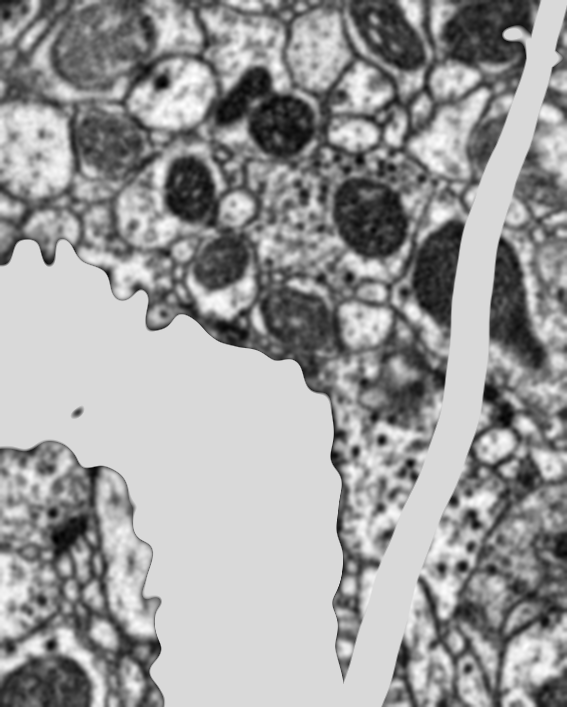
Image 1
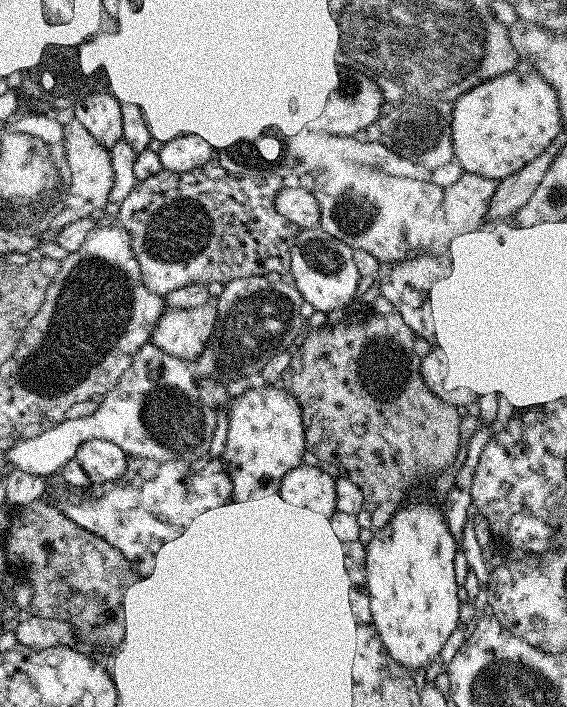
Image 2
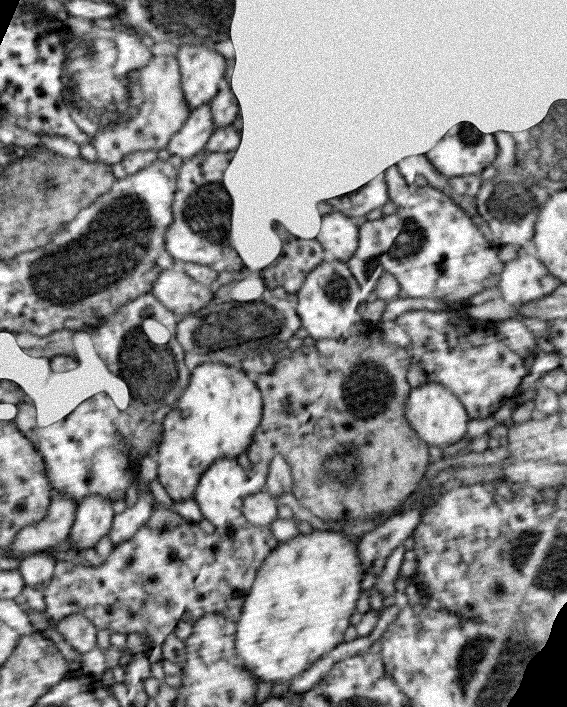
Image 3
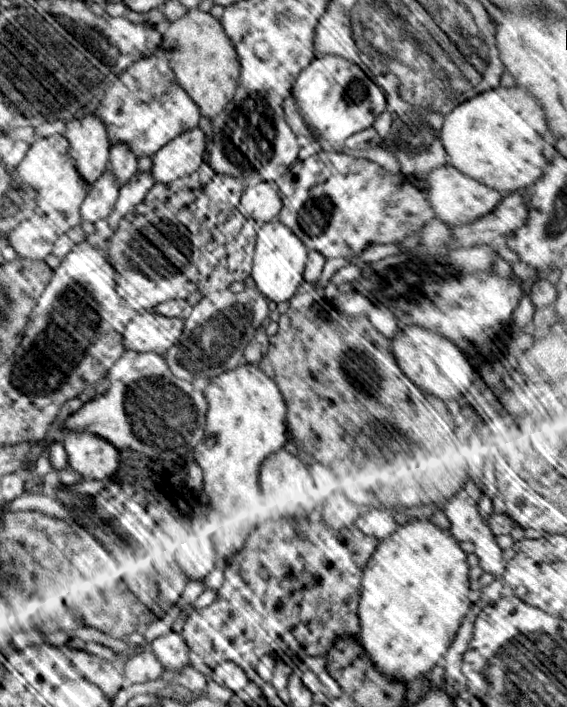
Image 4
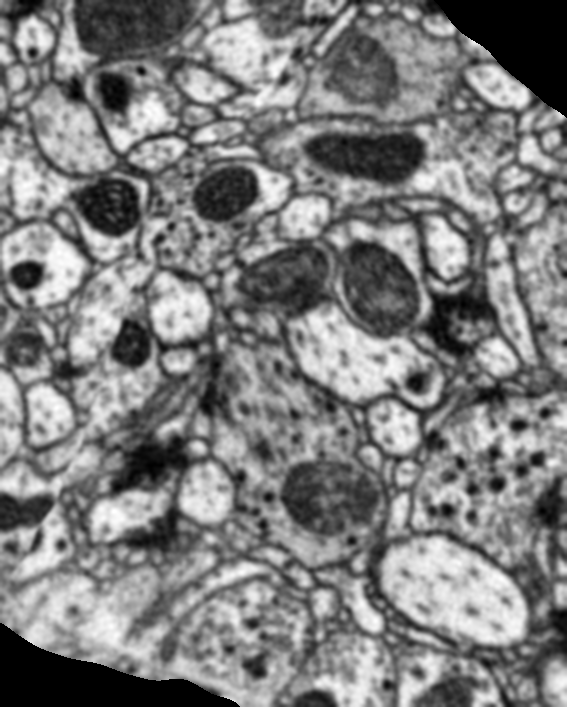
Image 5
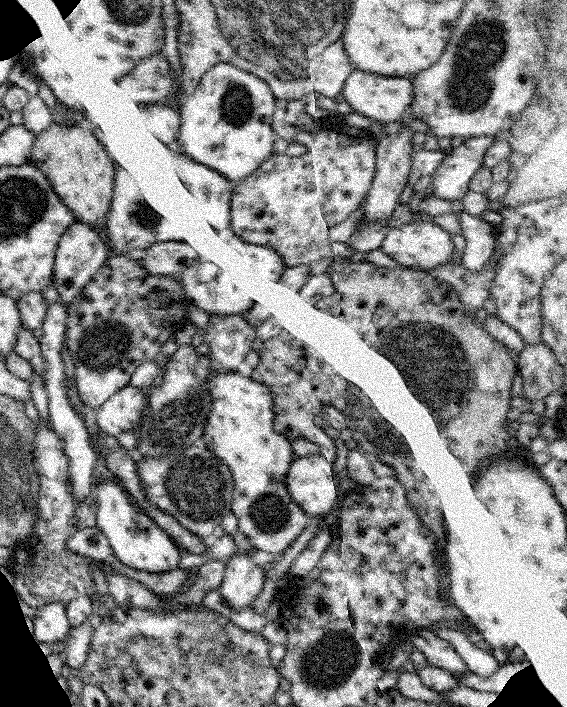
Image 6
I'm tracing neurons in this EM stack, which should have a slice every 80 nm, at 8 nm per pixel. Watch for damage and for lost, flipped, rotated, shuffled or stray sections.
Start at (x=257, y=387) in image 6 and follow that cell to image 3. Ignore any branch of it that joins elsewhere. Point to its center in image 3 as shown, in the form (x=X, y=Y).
(x=219, y=412)

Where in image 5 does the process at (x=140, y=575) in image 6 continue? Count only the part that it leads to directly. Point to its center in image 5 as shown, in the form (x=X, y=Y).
(x=456, y=160)

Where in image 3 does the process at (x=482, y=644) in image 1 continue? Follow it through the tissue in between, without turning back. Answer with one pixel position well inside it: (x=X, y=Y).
(x=55, y=527)

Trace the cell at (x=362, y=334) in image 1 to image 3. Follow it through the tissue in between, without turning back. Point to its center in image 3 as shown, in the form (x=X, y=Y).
(x=183, y=296)

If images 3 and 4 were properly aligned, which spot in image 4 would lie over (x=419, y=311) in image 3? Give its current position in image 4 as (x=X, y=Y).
(x=357, y=266)

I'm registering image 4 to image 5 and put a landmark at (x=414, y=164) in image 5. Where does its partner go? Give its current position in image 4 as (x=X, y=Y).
(x=36, y=386)

